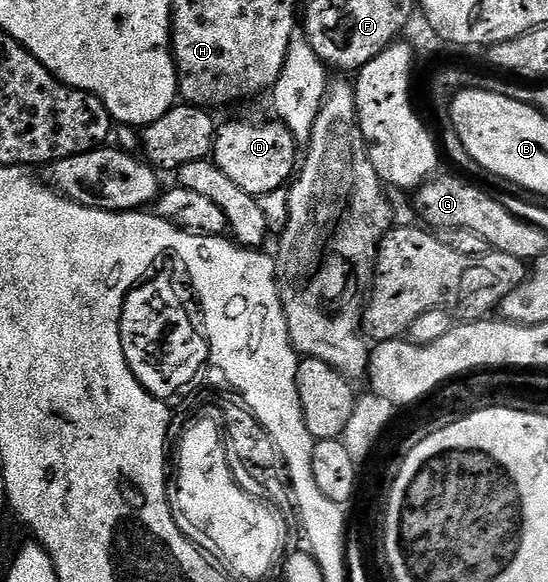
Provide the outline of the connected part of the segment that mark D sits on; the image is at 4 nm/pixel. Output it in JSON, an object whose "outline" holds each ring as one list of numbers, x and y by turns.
{"outline":[[277,119,269,120,226,121,223,125,221,122,217,126,214,135,212,159,216,163,216,167,220,167,220,171,224,171,224,175,228,175,228,179,232,179,232,183,236,183,236,187,248,191,248,195,257,198,264,196,268,192,281,190,295,176,296,162,300,157,299,146,296,144,296,140,288,127]]}

